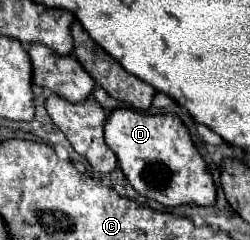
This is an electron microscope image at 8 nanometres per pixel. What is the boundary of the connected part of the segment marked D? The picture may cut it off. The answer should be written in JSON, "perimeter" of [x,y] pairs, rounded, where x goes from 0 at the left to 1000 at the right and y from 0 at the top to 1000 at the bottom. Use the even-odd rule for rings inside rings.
{"perimeter":[[[520,450],[456,458],[416,517],[424,600],[456,625],[472,692],[520,775],[576,825],[656,858],[848,858],[864,775],[816,658],[784,625],[752,533],[704,475],[576,475]]]}

